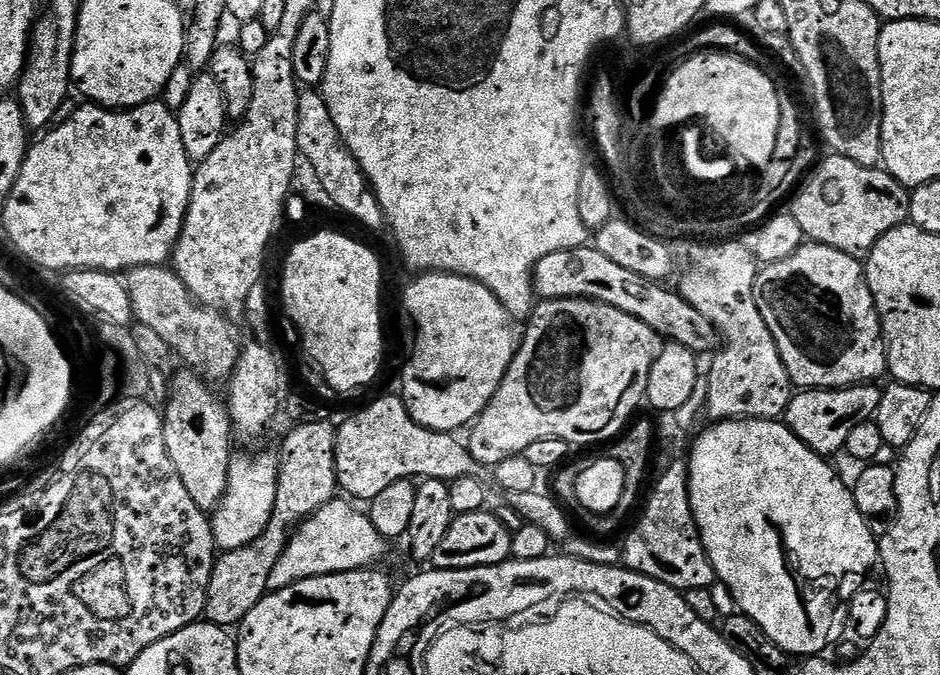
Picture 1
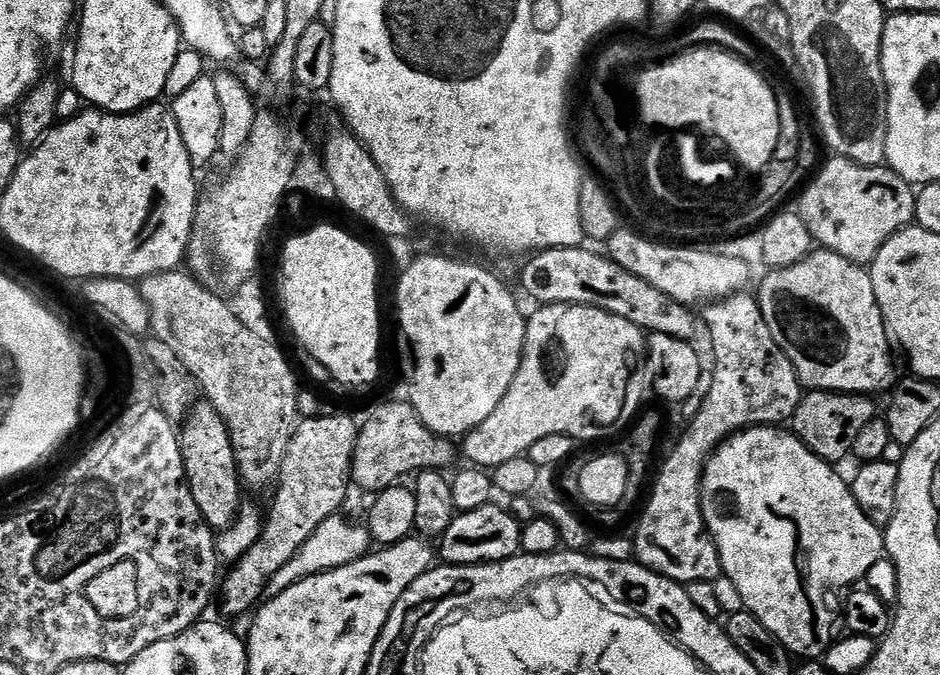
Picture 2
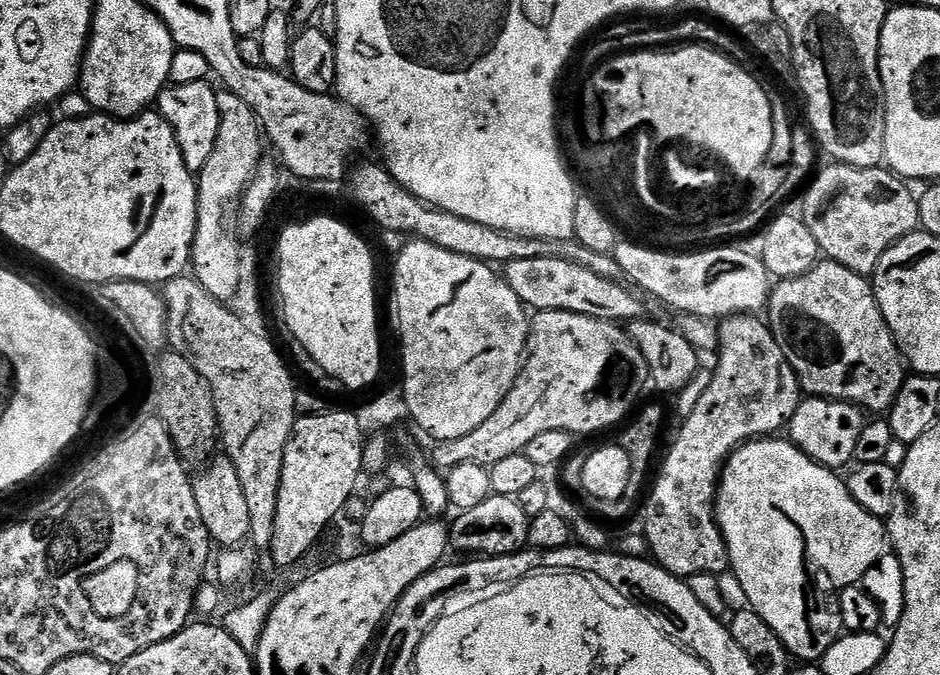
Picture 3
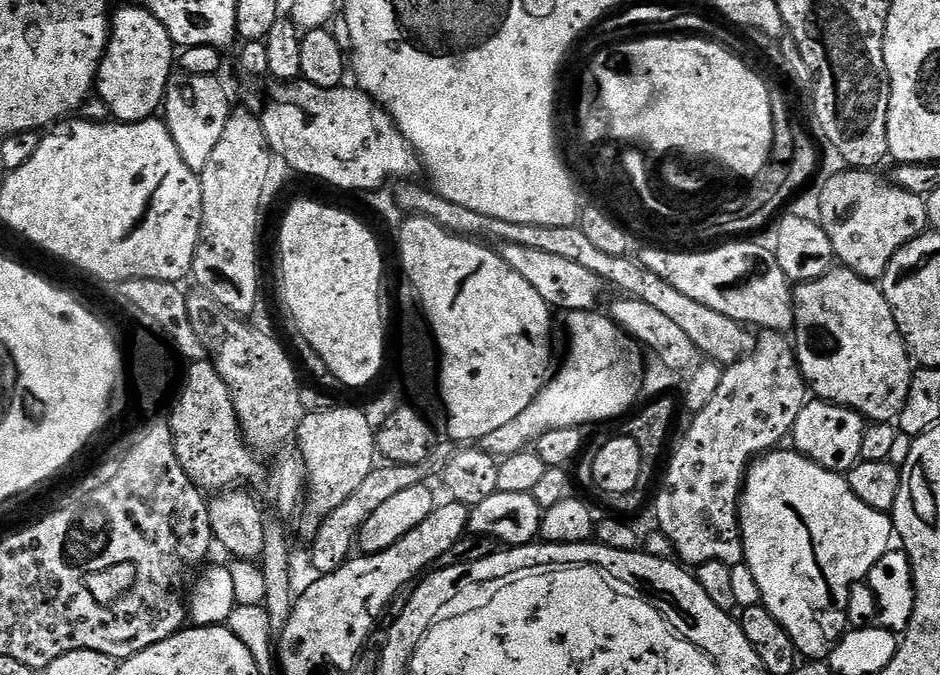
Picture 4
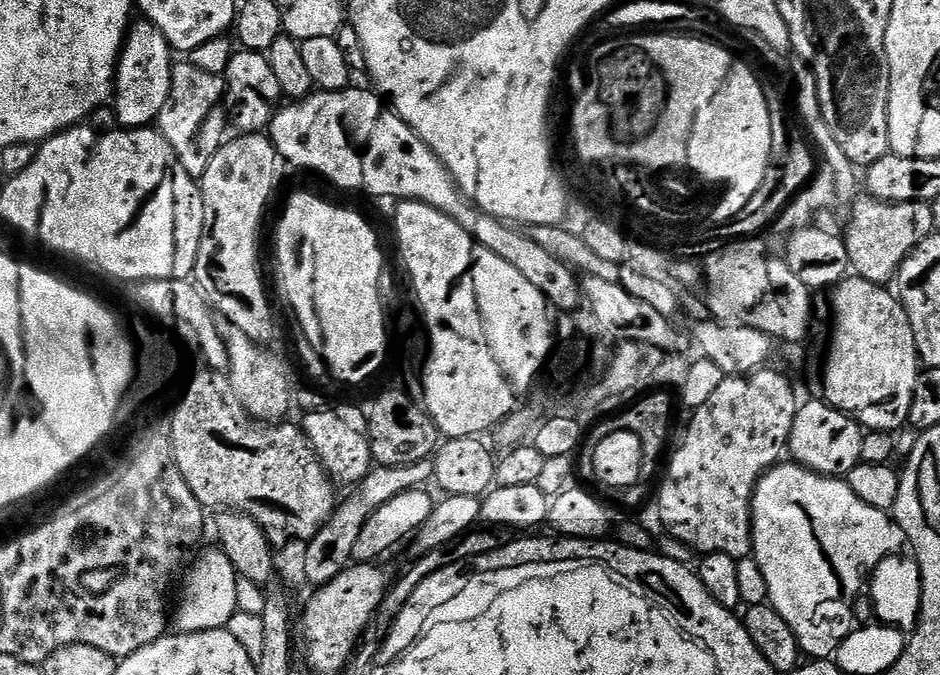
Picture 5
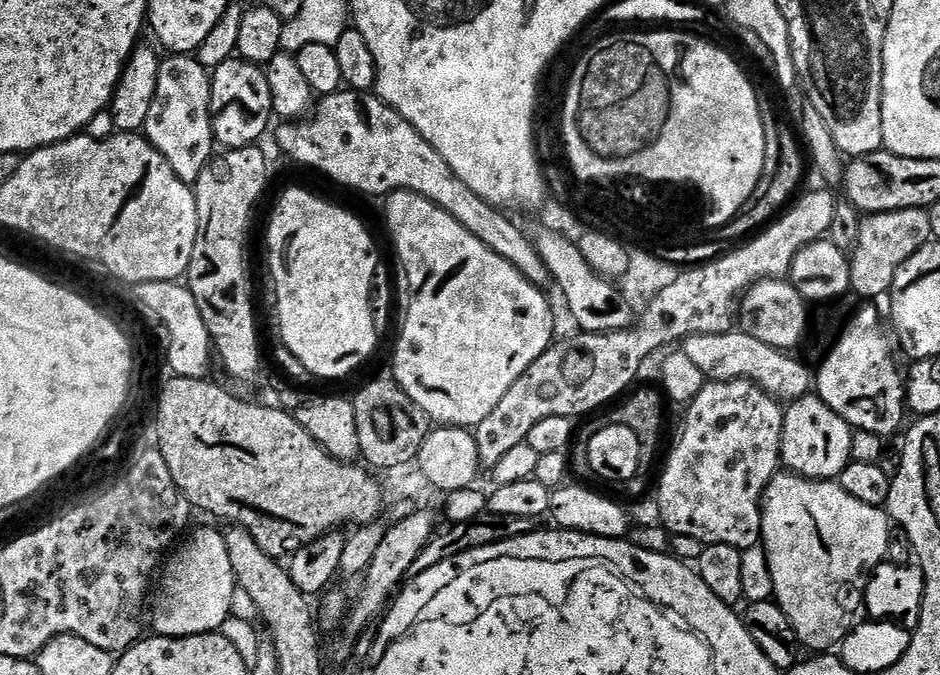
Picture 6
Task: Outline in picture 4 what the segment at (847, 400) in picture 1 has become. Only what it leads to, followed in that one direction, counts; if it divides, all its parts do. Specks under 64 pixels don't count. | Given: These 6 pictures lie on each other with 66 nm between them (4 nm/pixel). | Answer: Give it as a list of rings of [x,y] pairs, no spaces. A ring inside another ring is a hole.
[[[812,398],[805,403],[802,414],[798,414],[798,422],[794,422],[791,443],[794,442],[795,451],[808,457],[818,466],[831,472],[846,474],[860,463],[862,450],[862,434],[866,421],[860,413],[852,408],[844,408],[841,404],[830,404],[827,400]]]

